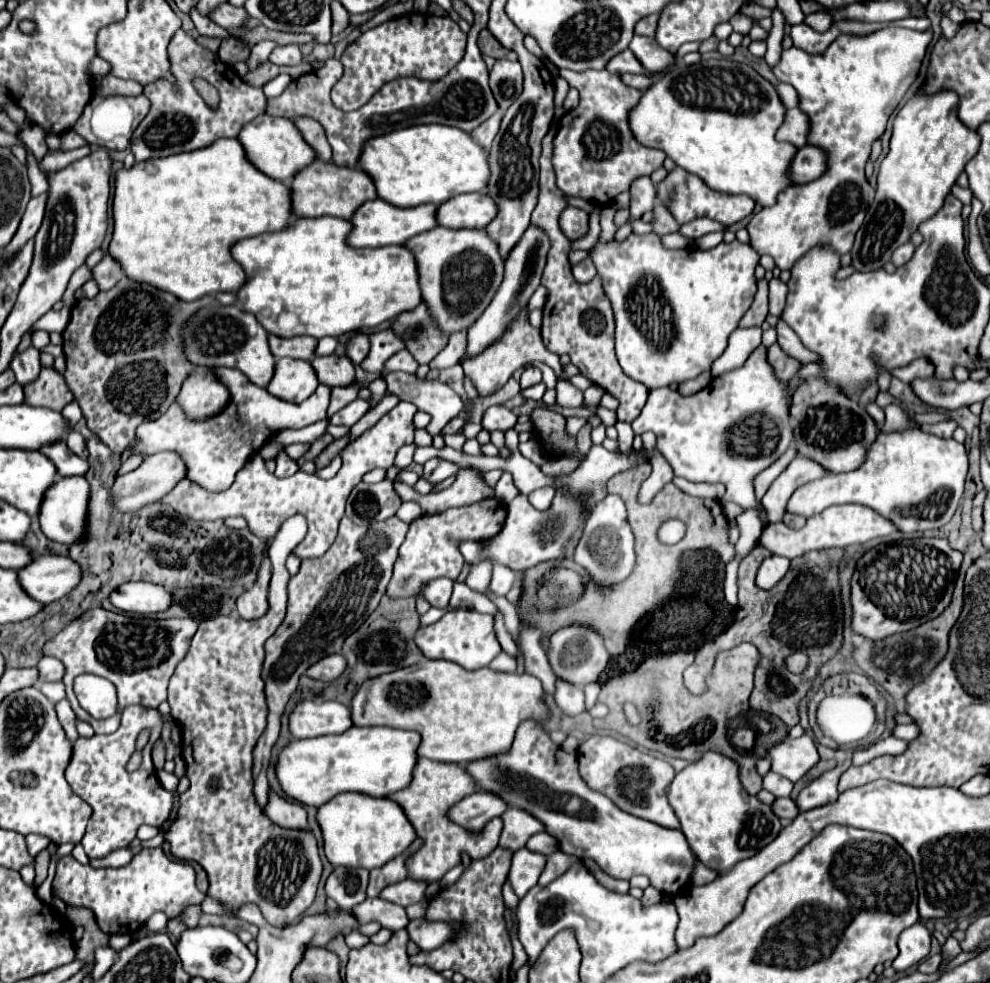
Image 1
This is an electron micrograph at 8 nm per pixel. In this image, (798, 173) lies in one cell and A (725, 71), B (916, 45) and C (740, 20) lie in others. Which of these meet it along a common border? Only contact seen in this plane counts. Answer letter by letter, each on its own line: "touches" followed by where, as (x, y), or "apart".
A: touches (788, 166)
B: touches (823, 169)
C: apart

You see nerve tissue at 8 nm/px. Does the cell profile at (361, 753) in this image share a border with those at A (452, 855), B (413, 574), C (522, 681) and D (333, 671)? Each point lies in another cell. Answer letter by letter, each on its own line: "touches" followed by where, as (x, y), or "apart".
A: touches (408, 782)
B: apart
C: touches (395, 727)
D: apart

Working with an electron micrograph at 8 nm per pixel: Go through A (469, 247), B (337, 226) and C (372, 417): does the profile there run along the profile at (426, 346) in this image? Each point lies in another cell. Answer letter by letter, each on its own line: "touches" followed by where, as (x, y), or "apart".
A: touches (434, 318)
B: touches (405, 311)
C: apart

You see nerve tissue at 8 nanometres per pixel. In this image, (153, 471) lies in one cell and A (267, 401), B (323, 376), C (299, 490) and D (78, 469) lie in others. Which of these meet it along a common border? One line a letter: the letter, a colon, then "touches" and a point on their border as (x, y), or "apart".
A: touches (175, 454)
B: apart
C: touches (168, 491)
D: apart

